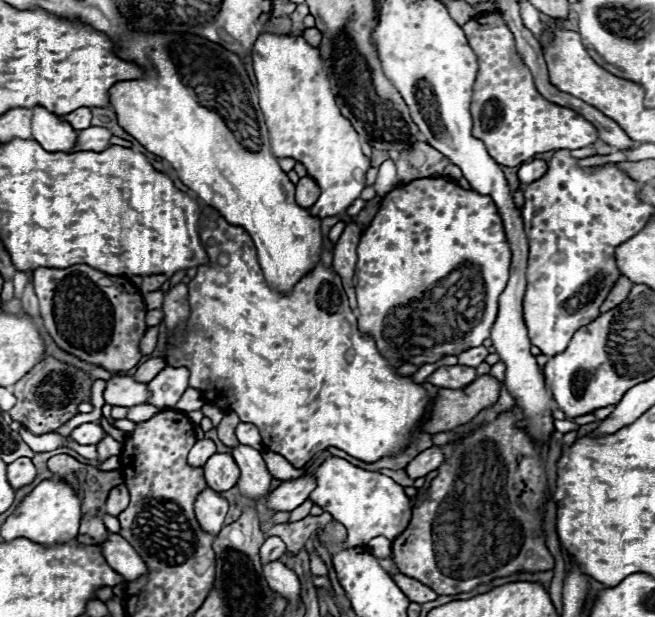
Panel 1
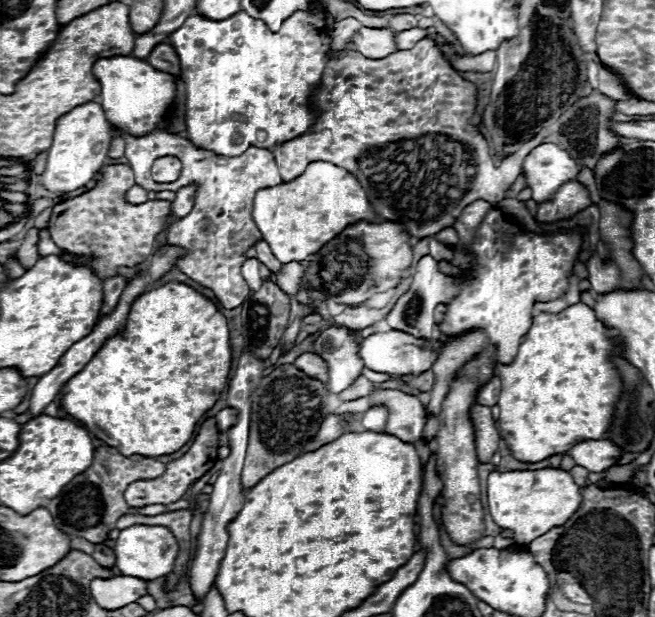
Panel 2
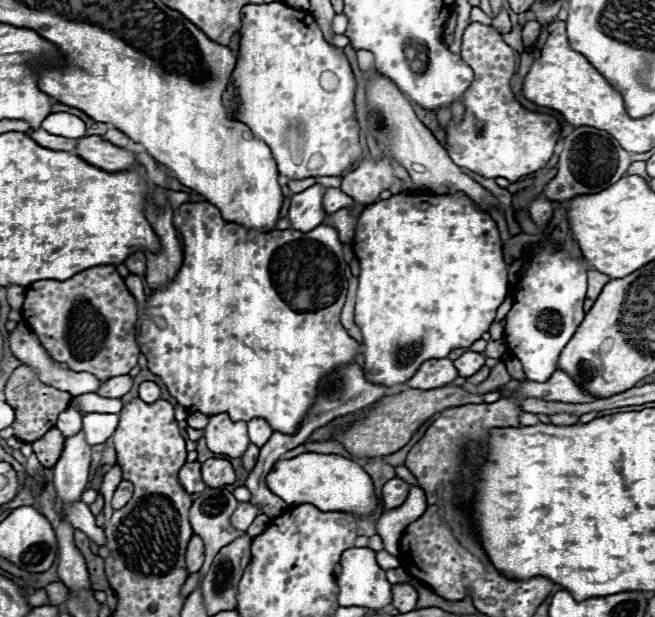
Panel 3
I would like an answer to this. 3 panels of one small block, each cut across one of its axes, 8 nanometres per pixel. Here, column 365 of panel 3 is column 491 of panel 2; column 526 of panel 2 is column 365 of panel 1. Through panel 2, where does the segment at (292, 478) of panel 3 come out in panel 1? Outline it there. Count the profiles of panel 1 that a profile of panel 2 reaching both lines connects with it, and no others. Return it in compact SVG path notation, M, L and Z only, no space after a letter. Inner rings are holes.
M342 458L326 460L314 470L314 476L318 486L310 494L310 500L322 506L324 512L330 512L336 522L346 526L350 546L368 544L376 536L394 540L406 530L412 516L410 498L404 494L404 486L396 484L392 478L362 470Z

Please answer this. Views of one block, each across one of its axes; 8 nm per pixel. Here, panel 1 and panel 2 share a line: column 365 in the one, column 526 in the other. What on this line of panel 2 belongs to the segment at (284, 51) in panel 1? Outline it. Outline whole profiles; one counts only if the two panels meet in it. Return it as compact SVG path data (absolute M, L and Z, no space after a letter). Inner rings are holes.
M540 144L524 158L522 172L526 174L526 186L532 190L532 200L542 204L578 176L578 164L560 146Z

